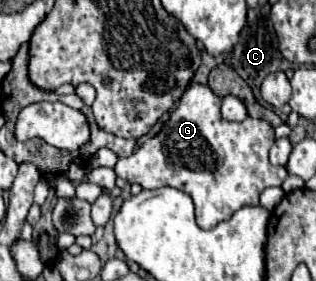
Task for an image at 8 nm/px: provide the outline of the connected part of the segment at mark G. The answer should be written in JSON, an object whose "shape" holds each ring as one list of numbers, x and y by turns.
{"shape":[[191,83,179,105,169,113,161,131,135,149,129,157,119,157,115,165,117,177,127,183,139,183,143,189,175,187,191,195,195,201,195,217,201,229,211,229,221,221,231,219,231,215,245,205,259,205,259,193,265,187,279,187,287,177,285,167,275,167,269,163,269,149,273,145,273,127,267,121,247,117,241,123,231,123,221,117,221,99,203,83]]}

